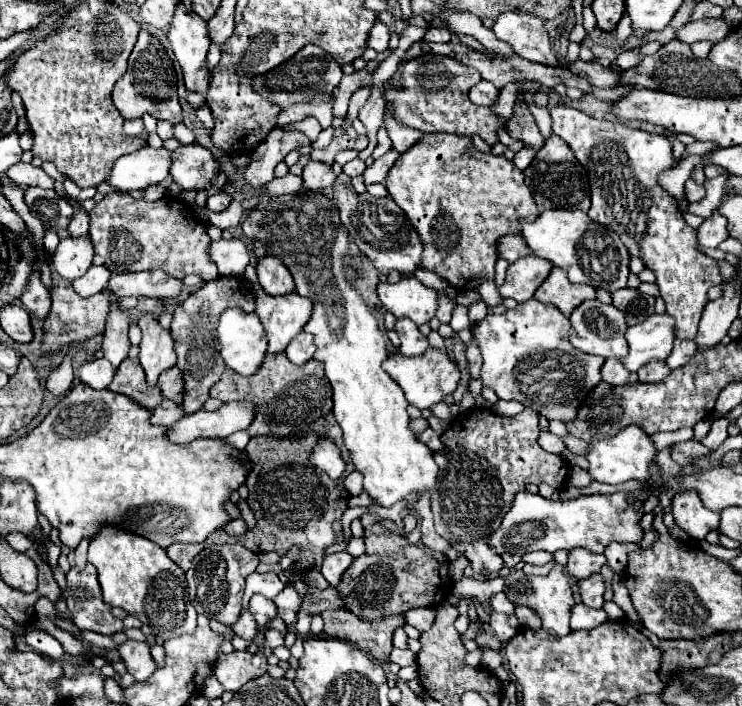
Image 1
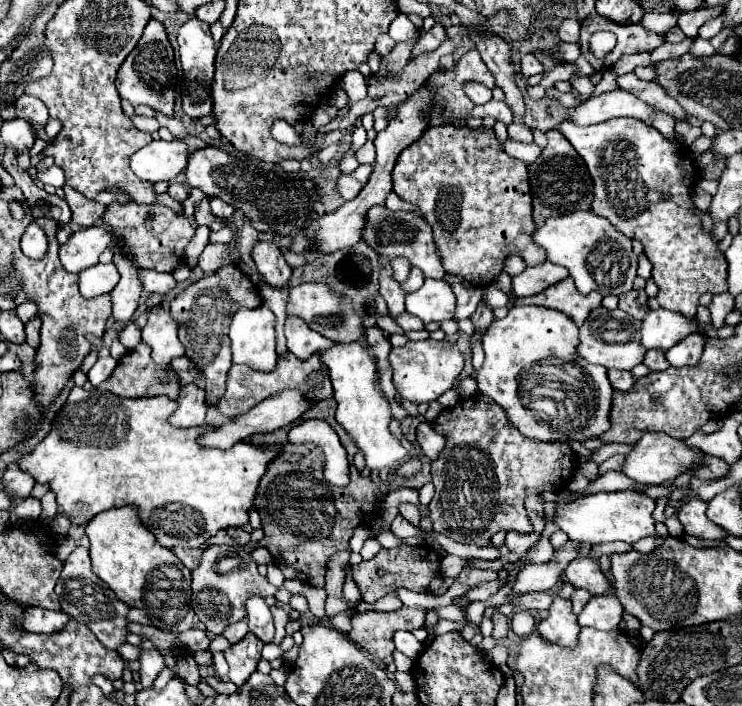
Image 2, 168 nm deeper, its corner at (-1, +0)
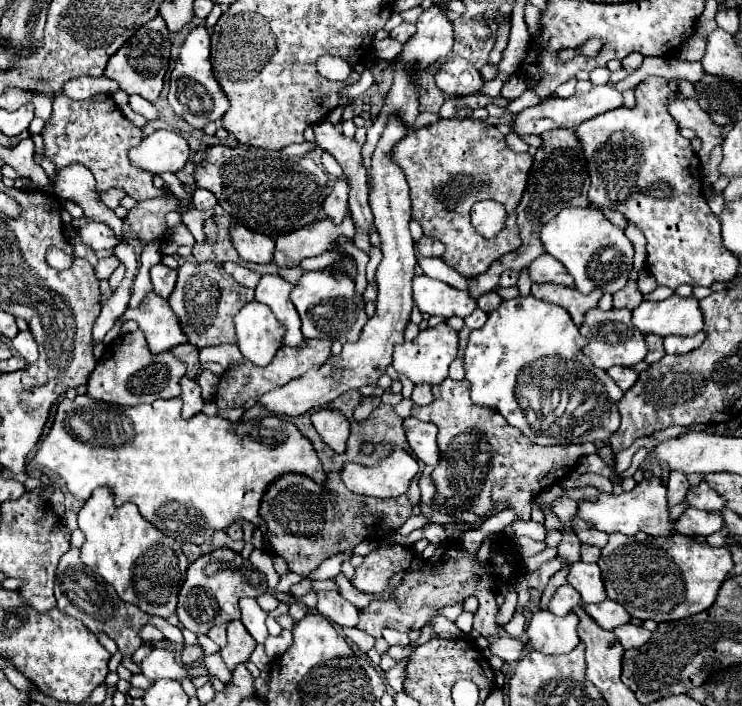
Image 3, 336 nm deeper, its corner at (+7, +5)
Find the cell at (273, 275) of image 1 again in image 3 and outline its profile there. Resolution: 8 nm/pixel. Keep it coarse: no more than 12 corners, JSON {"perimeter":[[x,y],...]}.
{"perimeter":[[245,225],[231,241],[249,263],[271,263],[275,241]]}

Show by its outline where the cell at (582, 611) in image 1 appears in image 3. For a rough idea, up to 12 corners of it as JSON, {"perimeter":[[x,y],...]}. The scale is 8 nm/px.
{"perimeter":[[605,599],[583,609],[605,631],[625,625],[631,615]]}

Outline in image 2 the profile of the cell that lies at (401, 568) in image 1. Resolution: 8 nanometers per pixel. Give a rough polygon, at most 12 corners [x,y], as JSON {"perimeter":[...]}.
{"perimeter":[[429,546],[381,550],[351,568],[363,600],[439,576]]}

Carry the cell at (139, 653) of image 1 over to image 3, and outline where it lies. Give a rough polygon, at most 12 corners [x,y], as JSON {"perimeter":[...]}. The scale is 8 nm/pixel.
{"perimeter":[[153,649],[141,663],[141,673],[153,681],[187,675],[173,653]]}

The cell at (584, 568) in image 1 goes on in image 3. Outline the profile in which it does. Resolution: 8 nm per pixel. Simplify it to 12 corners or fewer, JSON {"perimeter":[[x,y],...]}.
{"perimeter":[[571,563],[567,583],[583,603],[607,597],[597,565]]}

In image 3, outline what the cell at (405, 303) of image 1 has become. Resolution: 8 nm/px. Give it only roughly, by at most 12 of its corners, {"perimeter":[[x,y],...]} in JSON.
{"perimeter":[[427,275],[413,279],[423,315],[467,317],[477,307],[469,293]]}

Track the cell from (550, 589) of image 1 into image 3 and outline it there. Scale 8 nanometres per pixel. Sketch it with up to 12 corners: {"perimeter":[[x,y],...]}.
{"perimeter":[[537,611],[527,625],[535,649],[561,655],[577,647],[579,617]]}

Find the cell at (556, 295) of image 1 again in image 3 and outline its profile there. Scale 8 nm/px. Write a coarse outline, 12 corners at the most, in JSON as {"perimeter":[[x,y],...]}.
{"perimeter":[[533,283],[531,295],[561,305],[573,323],[597,307],[603,291],[583,295],[575,287]]}

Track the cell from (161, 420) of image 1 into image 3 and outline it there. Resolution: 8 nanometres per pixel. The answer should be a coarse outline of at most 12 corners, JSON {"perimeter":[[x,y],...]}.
{"perimeter":[[181,379],[183,419],[201,411],[203,399],[195,379]]}

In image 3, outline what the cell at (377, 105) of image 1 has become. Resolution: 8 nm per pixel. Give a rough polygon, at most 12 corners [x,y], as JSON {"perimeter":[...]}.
{"perimeter":[[401,23],[391,31],[399,43],[407,43],[415,35],[415,25]]}

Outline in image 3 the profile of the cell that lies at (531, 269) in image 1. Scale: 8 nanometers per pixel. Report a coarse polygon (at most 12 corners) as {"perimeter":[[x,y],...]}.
{"perimeter":[[543,253],[529,267],[533,283],[573,285],[573,277]]}

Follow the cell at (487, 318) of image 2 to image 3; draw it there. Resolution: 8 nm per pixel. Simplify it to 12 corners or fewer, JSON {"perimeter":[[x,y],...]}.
{"perimeter":[[573,129],[543,145],[517,207],[523,245],[469,279],[473,299],[505,269],[545,253],[539,229],[565,207],[587,207],[589,173]]}

